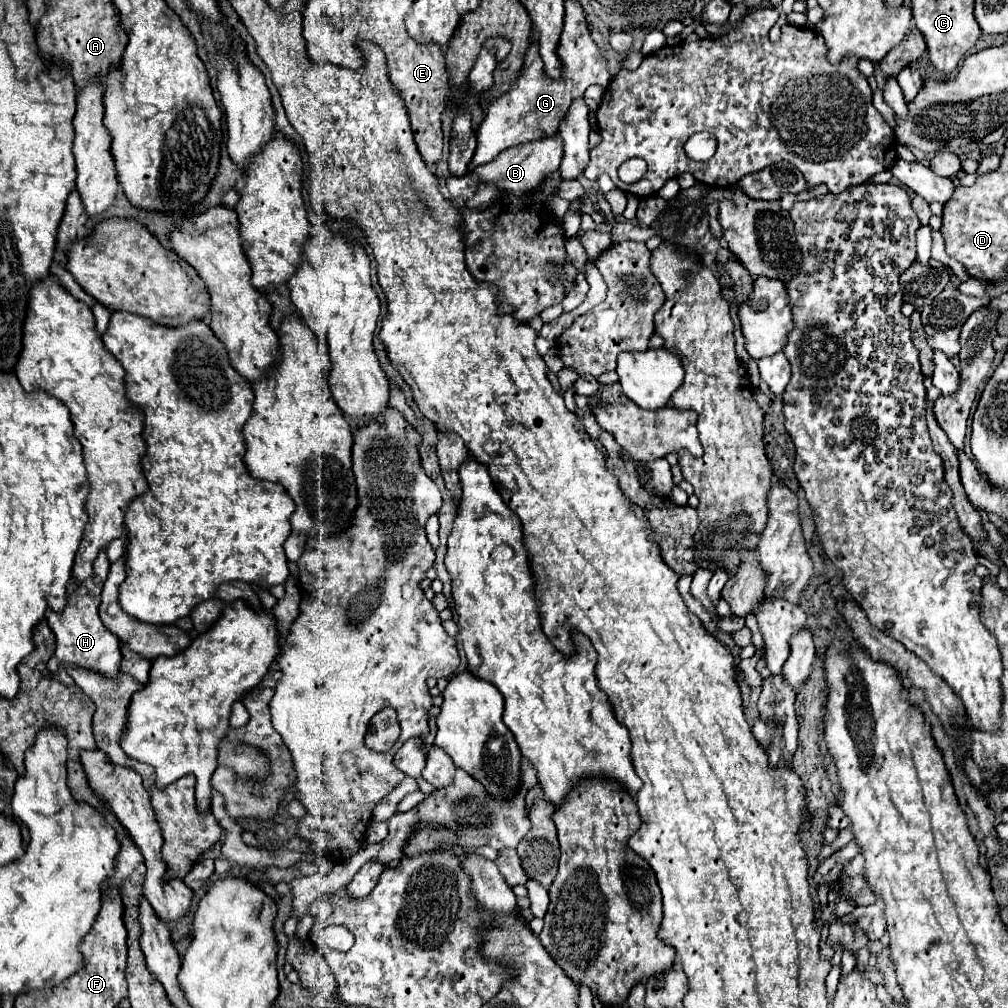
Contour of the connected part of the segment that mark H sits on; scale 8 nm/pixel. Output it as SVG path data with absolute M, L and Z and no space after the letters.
M105 551L99 553L99 557L93 563L93 577L89 577L87 581L79 583L73 593L69 593L67 597L67 605L61 613L53 613L47 611L47 623L53 629L55 637L57 637L57 649L55 655L49 661L49 669L55 671L57 667L63 665L71 665L71 667L81 667L93 673L99 673L107 679L117 679L119 677L119 661L121 661L121 645L119 639L107 631L97 615L97 607L99 607L99 595L103 589L103 583L107 579L107 571L109 571L109 559L105 555Z

